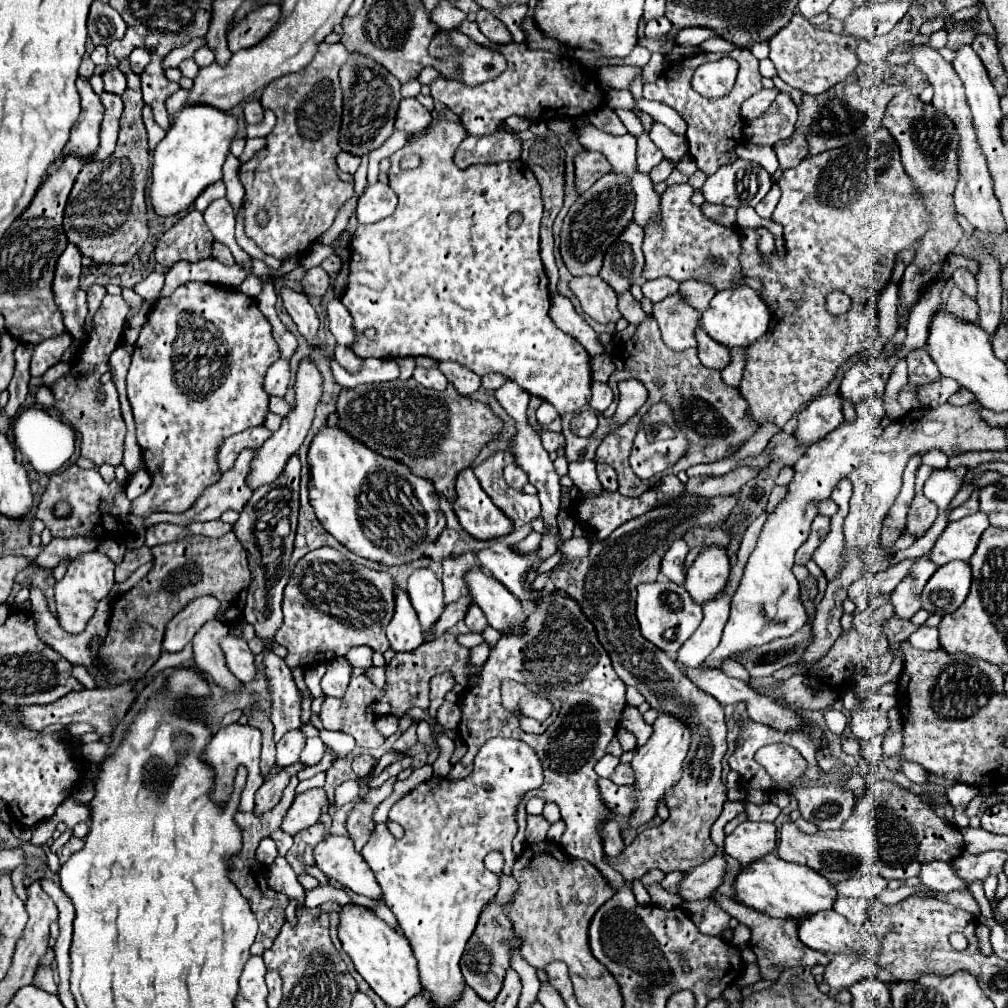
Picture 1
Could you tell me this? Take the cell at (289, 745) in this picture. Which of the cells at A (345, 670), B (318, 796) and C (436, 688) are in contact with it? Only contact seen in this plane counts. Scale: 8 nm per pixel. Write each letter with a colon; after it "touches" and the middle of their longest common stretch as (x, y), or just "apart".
A: apart
B: apart
C: apart

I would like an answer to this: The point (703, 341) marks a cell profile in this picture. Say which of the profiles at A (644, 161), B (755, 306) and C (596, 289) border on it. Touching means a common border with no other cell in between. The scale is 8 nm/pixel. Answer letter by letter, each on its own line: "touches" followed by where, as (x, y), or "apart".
A: apart
B: touches (713, 338)
C: apart

